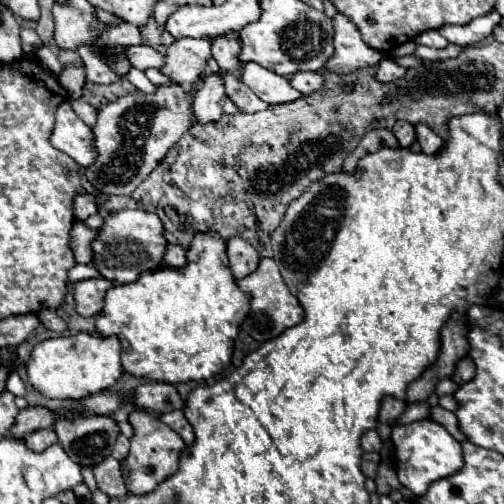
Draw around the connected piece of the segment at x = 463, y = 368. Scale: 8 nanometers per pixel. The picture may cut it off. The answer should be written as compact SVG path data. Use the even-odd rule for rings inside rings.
M469 357L461 359L461 361L457 363L457 371L455 371L455 377L459 377L461 381L469 381L473 375L475 375L475 365L473 365L473 361L471 361Z

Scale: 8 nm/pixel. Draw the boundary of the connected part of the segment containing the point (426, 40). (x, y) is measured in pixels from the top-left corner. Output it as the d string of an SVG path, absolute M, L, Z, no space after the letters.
M423 31L423 33L421 33L421 35L417 35L413 41L415 41L415 43L419 43L419 45L435 47L435 49L441 49L441 47L445 47L445 45L447 45L447 39L443 39L437 31Z

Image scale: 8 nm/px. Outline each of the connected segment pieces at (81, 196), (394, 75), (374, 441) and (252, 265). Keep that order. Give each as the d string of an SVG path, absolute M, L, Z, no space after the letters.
M77 193L75 195L75 207L73 207L75 219L83 221L89 215L95 215L95 213L97 213L97 205L93 201L93 195L91 193Z
M383 59L377 65L377 71L375 71L377 81L395 81L395 79L399 79L403 75L405 75L405 69L399 67L397 63L393 63L391 59Z
M369 429L367 433L363 433L363 437L361 437L361 449L363 451L381 451L381 445L383 443L381 443L377 431Z
M231 237L227 241L227 255L229 255L229 267L237 279L253 273L259 263L259 253L251 243L247 243L241 237Z

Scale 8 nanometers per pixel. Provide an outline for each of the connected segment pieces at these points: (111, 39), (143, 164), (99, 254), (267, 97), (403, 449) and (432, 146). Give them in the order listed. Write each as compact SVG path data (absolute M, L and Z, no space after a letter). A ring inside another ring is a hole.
M121 19L117 25L105 23L105 29L91 43L79 45L75 53L83 59L89 81L109 83L117 81L117 73L111 69L111 65L107 65L105 57L109 57L111 51L121 45L141 45L141 43L143 39L139 27Z
M157 85L155 93L127 93L103 105L97 111L97 123L91 127L95 161L81 169L83 177L109 195L129 195L161 163L167 151L197 123L189 91L179 85Z
M141 209L117 211L105 217L101 229L97 231L97 237L91 243L95 269L101 273L101 277L115 281L115 283L131 283L143 271L157 269L163 261L165 245L167 245L161 231L163 231L161 219L155 213L147 213ZM127 243L129 243L129 251L127 251Z
M243 63L239 81L245 83L259 99L263 99L269 105L287 103L287 101L295 101L297 97L301 97L301 93L297 93L289 85L287 77L275 75L273 71L267 71L265 67L257 63Z
M431 419L413 421L403 427L393 427L391 441L395 447L395 469L397 469L399 483L415 495L423 495L429 483L453 475L463 465L459 441L455 441L439 423Z
M415 123L413 127L415 127L415 133L417 133L417 141L421 143L421 149L425 153L437 153L437 149L441 149L443 139L435 131L431 131L425 123Z

